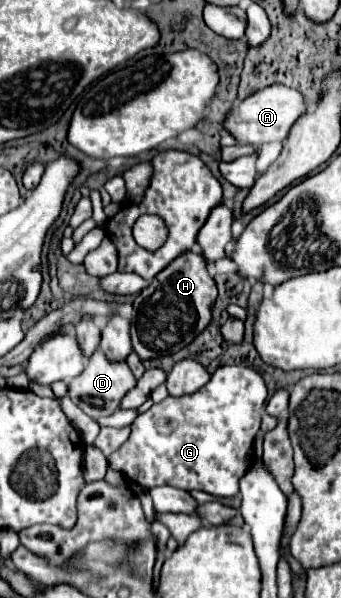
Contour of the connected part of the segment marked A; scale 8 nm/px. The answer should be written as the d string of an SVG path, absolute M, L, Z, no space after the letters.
M268 86L264 90L258 90L256 94L250 94L244 98L236 110L228 112L222 120L222 126L228 134L232 134L238 142L244 144L268 144L268 142L284 142L288 136L290 126L296 122L300 114L306 112L306 104L302 94L298 90L288 88L288 86Z

